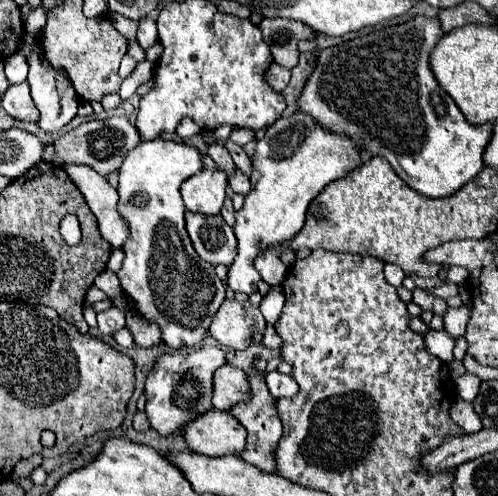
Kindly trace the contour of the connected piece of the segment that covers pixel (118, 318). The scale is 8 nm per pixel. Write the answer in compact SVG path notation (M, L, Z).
M116 306L97 314L98 329L102 334L112 335L126 326L126 314Z

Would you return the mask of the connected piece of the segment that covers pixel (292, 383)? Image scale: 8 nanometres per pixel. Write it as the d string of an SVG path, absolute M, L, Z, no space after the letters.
M268 372L265 375L265 380L268 382L268 388L270 388L274 398L284 398L284 396L298 394L298 382L288 374Z

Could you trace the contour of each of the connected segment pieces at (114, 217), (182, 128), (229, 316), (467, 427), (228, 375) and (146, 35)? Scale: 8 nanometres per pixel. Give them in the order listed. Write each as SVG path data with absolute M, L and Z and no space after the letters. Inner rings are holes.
M66 164L66 174L74 180L78 190L84 194L90 210L98 218L102 238L112 246L120 248L126 242L126 222L118 216L118 192L106 182L104 176L94 172L92 168Z
M184 118L184 120L180 122L180 126L176 128L176 134L182 136L182 138L190 138L190 136L194 136L194 134L198 134L198 132L200 132L200 128L198 128L190 118Z
M224 300L216 316L212 318L208 334L222 346L234 350L246 350L250 344L260 344L266 330L266 320L260 308L250 302Z
M456 400L452 406L450 406L450 418L464 430L464 432L478 432L482 428L480 420L478 420L478 414L474 412L472 404L464 402L464 400Z
M220 366L212 376L212 384L212 406L218 410L230 410L230 404L238 404L246 396L246 372L236 366Z
M146 16L146 18L140 20L138 32L136 32L136 40L138 40L138 44L140 44L144 50L158 42L158 30L156 30L156 20L154 20L154 18Z

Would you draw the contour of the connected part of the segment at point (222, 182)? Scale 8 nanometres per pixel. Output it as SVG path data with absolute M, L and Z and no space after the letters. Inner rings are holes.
M200 170L196 176L190 176L182 182L180 192L184 198L184 204L190 212L200 214L220 214L222 202L226 198L226 176L220 170Z

